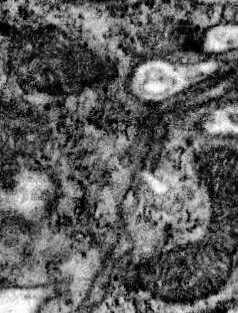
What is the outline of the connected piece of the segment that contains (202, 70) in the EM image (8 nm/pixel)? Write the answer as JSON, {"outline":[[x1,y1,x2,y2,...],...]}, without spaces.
{"outline":[[150,58,146,62,140,62,138,66,132,68,132,74,128,74,128,94,140,102,146,102,146,104,152,104,152,102,162,102,174,94,180,94,192,86,196,86,198,82,202,80,208,80,208,78,214,78,218,76,218,68,222,66,220,60,216,58,208,58,208,60,202,60,202,62,196,62,196,64,176,64,176,62,170,62,170,60,164,60,164,58]]}

